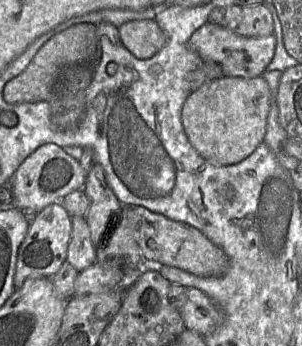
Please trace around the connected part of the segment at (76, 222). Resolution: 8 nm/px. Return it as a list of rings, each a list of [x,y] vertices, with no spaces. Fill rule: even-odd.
[[[72,216],[72,233],[67,259],[78,272],[93,265],[97,259],[97,248],[92,243],[91,232],[84,216]]]

